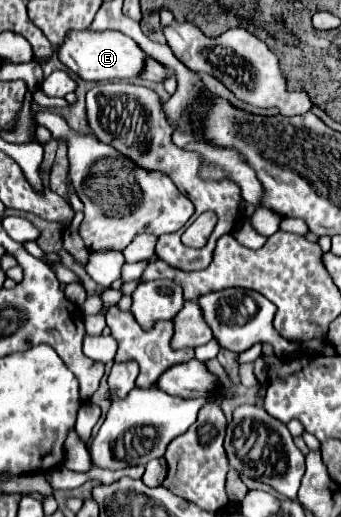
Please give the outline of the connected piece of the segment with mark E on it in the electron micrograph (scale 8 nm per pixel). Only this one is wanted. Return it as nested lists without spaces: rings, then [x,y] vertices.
[[[71,30],[67,32],[63,44],[57,48],[57,56],[61,64],[65,64],[71,72],[75,72],[83,80],[101,82],[101,80],[125,80],[135,78],[139,70],[143,68],[143,50],[125,34],[107,30],[107,32],[95,32],[95,30]]]

